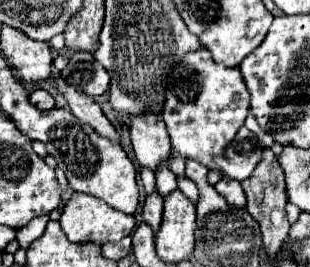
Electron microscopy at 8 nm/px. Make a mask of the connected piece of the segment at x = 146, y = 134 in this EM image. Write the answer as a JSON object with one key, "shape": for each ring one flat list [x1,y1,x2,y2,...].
{"shape":[[147,115,145,119,131,117,131,143,141,167,157,171,171,157,171,143,163,119]]}

